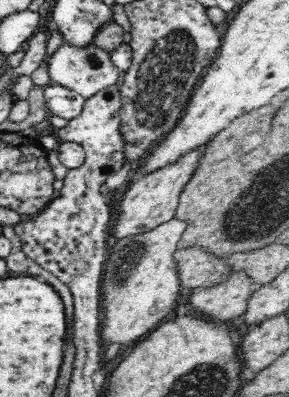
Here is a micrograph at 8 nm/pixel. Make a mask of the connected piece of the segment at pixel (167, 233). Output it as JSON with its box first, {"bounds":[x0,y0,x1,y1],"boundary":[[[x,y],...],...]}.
{"bounds":[101,217,188,346],"boundary":[[[174,217],[168,219],[158,226],[152,227],[150,230],[125,236],[113,240],[109,250],[110,258],[106,257],[107,261],[104,264],[101,293],[104,296],[102,310],[105,312],[104,322],[104,337],[106,337],[106,346],[114,342],[121,345],[130,344],[136,338],[146,334],[148,330],[152,330],[158,325],[162,318],[166,318],[172,308],[175,308],[179,303],[180,294],[184,293],[183,280],[180,276],[180,267],[178,267],[178,259],[176,252],[179,249],[179,242],[182,239],[184,231],[188,228],[188,219]]]}

